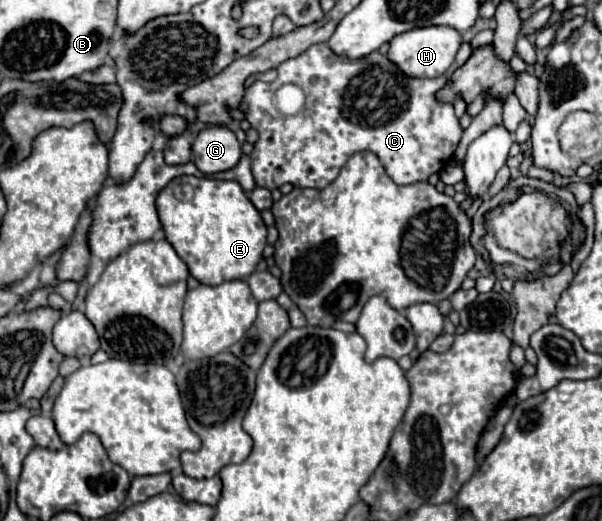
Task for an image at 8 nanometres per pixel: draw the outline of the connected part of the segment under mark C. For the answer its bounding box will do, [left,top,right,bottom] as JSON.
[244,43,462,189]

